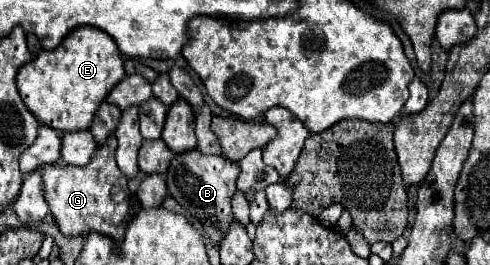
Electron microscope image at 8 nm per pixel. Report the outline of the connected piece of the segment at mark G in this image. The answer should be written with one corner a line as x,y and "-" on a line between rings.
110,134
110,138
94,152
88,166
42,166
44,196
64,236
100,232
114,240
122,240
126,230
124,220
128,220
130,208
130,190
128,178
118,170
114,150
116,136

